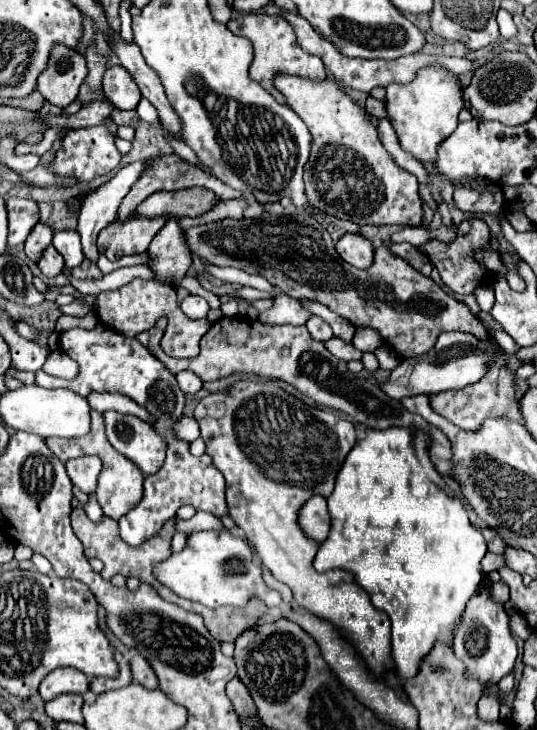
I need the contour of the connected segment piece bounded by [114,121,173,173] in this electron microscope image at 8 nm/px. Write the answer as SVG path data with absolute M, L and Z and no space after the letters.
M139 121L137 129L135 129L135 141L133 141L133 149L122 156L119 167L114 169L114 173L119 171L121 167L137 161L137 159L147 159L153 155L169 155L173 153L173 147L169 145L169 141L163 137L161 133L161 125L159 123L145 123Z

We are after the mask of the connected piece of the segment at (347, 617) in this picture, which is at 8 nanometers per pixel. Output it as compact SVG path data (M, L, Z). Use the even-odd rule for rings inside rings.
M237 381L227 391L211 393L203 397L195 407L195 419L201 429L201 439L207 445L207 455L213 459L213 465L223 473L227 481L227 515L235 521L237 527L245 531L245 539L255 547L259 563L271 571L277 581L283 581L291 591L297 605L321 617L337 627L337 631L355 647L357 655L365 661L373 677L383 677L393 669L389 657L389 619L383 611L375 609L369 601L365 589L355 583L355 577L349 571L335 569L327 573L317 573L313 569L313 559L319 549L319 543L307 539L299 527L299 509L303 503L313 497L329 497L335 485L335 475L339 473L347 453L355 445L355 427L349 419L333 411L323 411L311 407L301 399L289 395L279 381Z

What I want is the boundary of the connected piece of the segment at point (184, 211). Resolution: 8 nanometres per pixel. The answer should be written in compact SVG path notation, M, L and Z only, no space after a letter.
M203 187L181 191L159 191L149 195L135 211L135 217L199 217L217 205L217 197Z

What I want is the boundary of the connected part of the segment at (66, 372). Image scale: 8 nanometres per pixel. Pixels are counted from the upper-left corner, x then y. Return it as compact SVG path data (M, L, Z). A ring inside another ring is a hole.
M55 349L47 363L43 365L43 371L53 375L53 377L61 377L61 379L75 379L79 373L79 365L75 365L75 361L71 361L63 351Z

